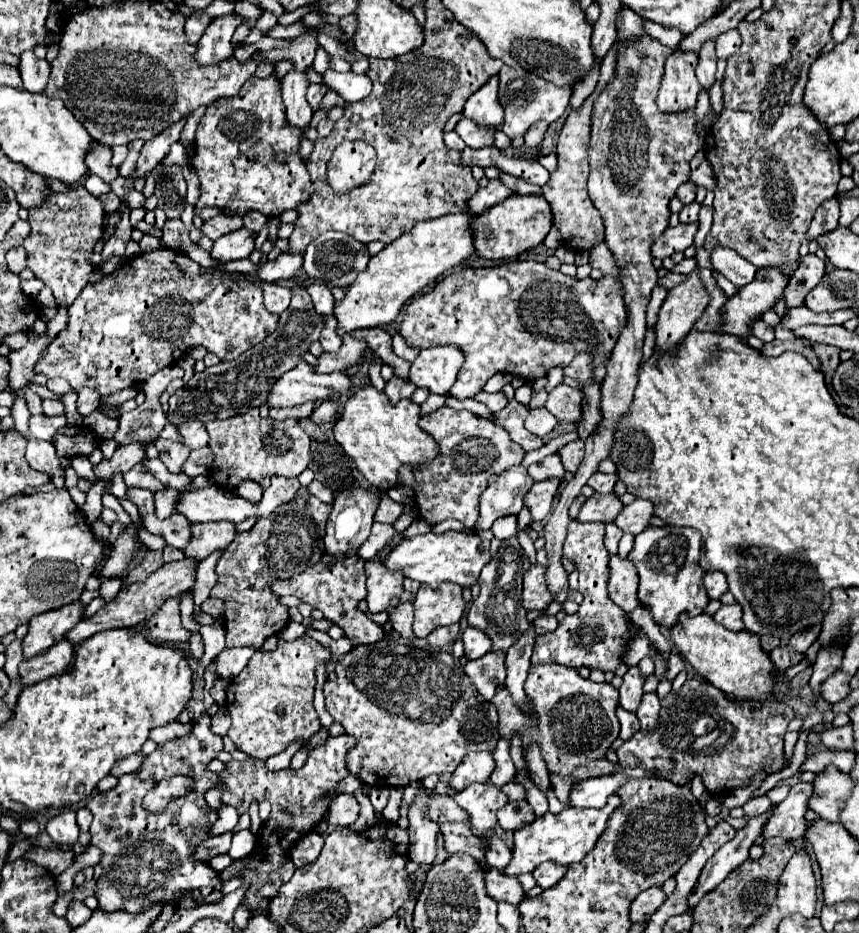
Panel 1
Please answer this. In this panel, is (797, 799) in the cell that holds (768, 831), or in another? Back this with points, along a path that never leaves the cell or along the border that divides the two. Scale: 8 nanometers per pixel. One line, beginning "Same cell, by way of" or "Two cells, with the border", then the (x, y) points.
Same cell, by way of (784, 815)

